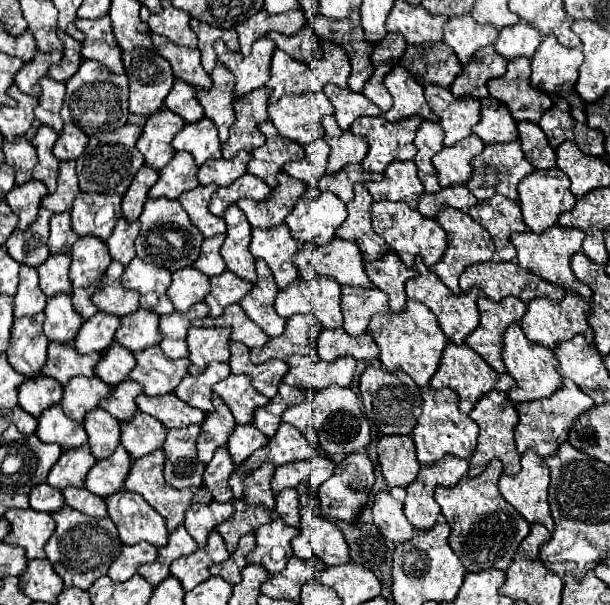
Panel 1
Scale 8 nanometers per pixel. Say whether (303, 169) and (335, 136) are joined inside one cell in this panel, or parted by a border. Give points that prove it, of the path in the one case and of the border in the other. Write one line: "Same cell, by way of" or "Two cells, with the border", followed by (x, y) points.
Two cells, with the border (323, 139), (324, 142), (326, 142), (326, 144), (328, 144), (328, 146), (330, 147), (326, 173)

